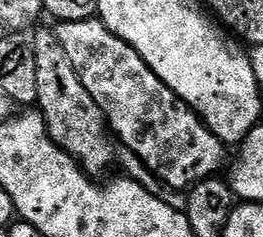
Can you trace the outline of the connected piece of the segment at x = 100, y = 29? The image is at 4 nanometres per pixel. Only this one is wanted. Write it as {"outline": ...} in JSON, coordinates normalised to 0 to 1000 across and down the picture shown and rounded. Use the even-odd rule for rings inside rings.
{"outline":[[[361,68],[285,93],[221,93],[213,139],[247,232],[259,253],[274,253],[274,287],[289,287],[289,321],[304,321],[304,354],[335,371],[350,422],[365,422],[365,439],[388,460],[430,578],[445,595],[452,582],[624,781],[707,810],[760,759],[810,751],[833,730],[844,679],[848,700],[863,679],[863,620],[726,464],[719,439],[669,409],[654,371],[639,371],[624,338],[608,338],[608,321],[593,321],[593,304],[563,287],[551,253],[487,181],[430,143],[384,76]]]}

